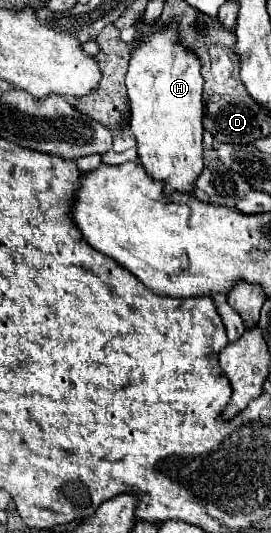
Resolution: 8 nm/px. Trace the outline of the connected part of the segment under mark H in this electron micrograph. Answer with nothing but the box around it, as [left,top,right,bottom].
[126,27,204,195]

